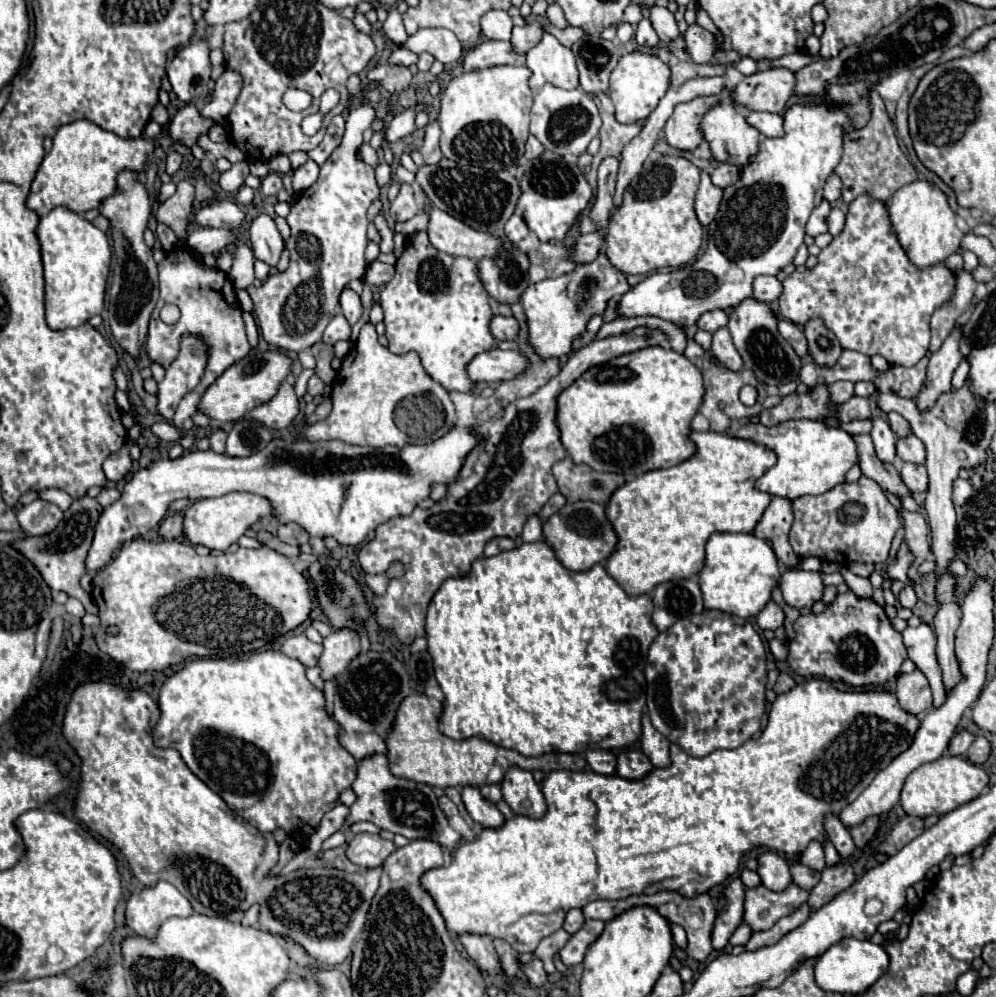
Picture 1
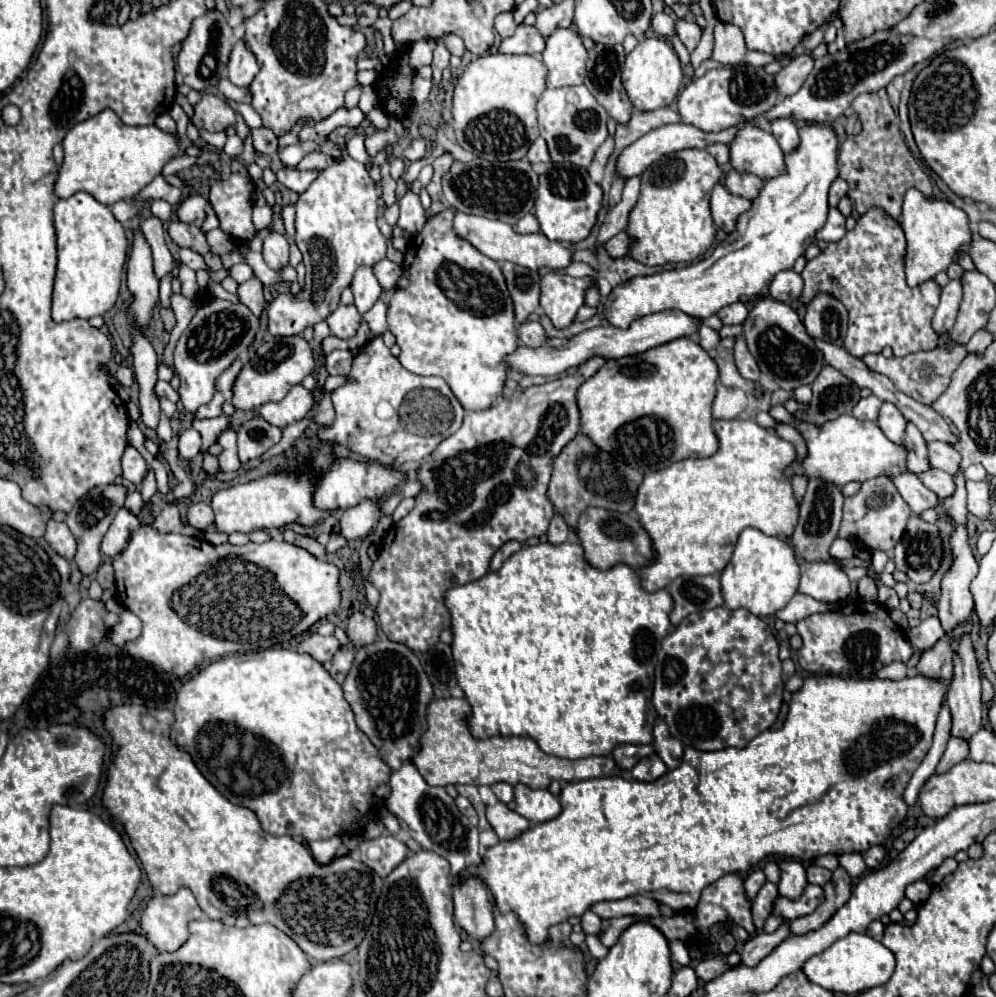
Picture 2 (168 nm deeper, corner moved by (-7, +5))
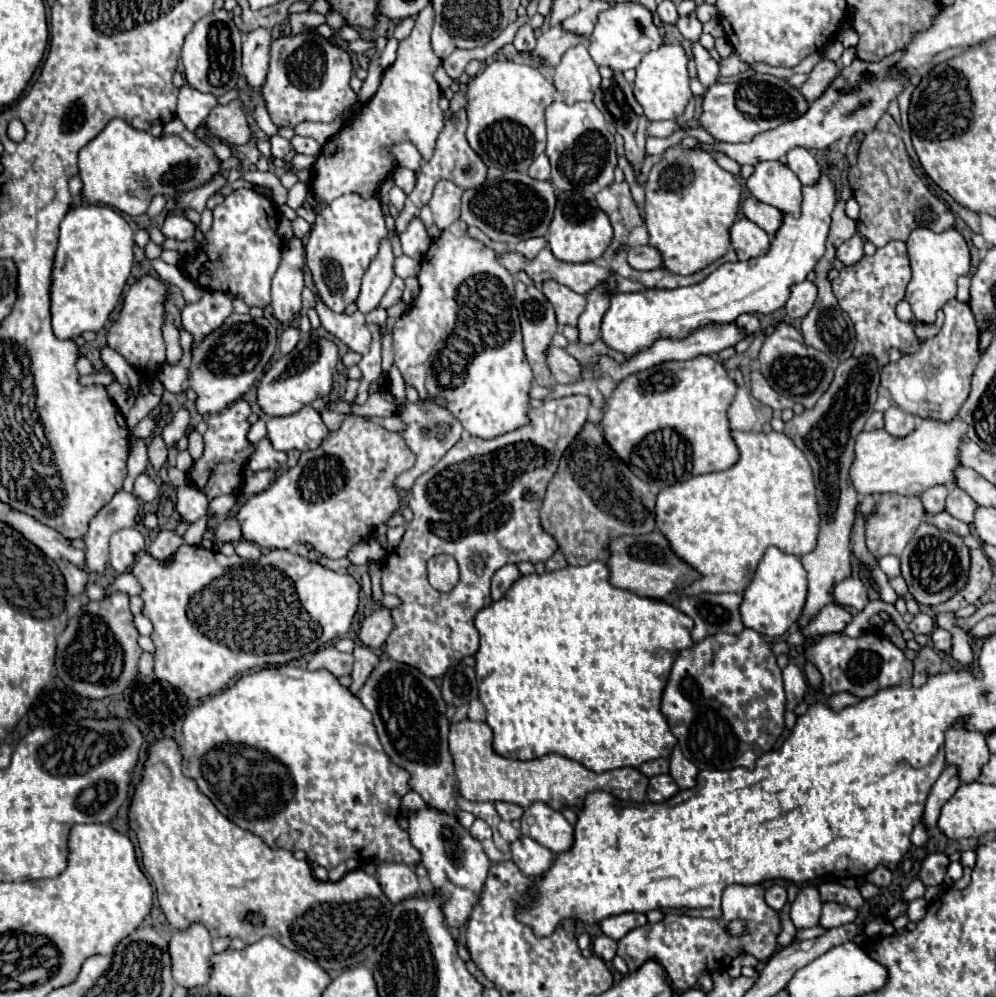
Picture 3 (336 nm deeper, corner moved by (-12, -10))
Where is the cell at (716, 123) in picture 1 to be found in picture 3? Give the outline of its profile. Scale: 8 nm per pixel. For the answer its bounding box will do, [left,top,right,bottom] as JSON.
[746,160,802,216]

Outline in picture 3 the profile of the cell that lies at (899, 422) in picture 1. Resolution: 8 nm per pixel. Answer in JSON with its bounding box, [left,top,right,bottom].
[920,486,948,514]

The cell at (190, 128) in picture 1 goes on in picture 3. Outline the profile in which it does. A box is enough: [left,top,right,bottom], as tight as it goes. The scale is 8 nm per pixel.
[208,100,252,146]

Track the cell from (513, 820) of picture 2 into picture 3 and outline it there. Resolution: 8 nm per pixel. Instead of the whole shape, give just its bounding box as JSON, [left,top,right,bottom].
[512,836,554,878]

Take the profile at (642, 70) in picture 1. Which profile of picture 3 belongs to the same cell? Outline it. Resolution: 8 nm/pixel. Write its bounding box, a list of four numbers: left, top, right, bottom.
[634,44,692,120]

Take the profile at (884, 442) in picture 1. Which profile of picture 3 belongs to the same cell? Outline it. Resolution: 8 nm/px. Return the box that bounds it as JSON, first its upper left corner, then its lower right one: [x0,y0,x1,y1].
[884,406,916,438]

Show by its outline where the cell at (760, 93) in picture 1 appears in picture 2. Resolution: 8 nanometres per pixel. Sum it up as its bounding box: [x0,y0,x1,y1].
[775,55,813,97]

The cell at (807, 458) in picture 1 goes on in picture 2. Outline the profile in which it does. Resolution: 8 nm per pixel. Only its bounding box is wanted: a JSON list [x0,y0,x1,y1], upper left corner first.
[770,405,907,487]

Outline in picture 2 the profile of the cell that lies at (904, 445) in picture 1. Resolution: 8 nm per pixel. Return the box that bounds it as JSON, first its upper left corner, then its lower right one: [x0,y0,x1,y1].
[927,441,961,475]

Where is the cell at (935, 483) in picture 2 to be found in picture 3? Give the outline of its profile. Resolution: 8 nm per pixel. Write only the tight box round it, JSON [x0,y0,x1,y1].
[946,488,978,524]

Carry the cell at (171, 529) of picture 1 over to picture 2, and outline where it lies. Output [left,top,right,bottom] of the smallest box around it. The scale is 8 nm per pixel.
[185,503,213,531]

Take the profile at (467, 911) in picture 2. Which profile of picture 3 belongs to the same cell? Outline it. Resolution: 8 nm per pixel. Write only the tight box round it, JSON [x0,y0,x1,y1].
[408,806,490,926]

